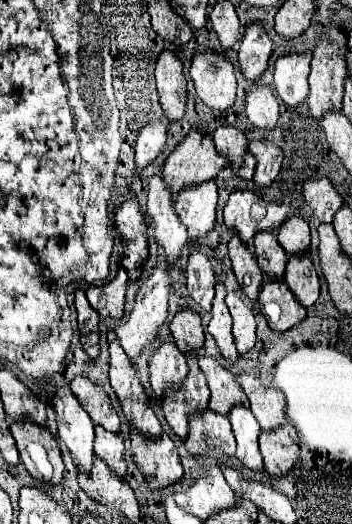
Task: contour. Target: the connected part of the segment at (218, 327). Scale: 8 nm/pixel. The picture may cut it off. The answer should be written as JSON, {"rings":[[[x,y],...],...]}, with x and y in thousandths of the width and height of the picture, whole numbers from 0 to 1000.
{"rings":[[[614,538],[614,565],[602,576],[602,611],[591,618],[591,634],[608,641],[631,679],[665,695],[676,683],[676,668],[665,664],[665,645],[653,634],[653,595],[642,588],[642,550],[631,538]]]}

